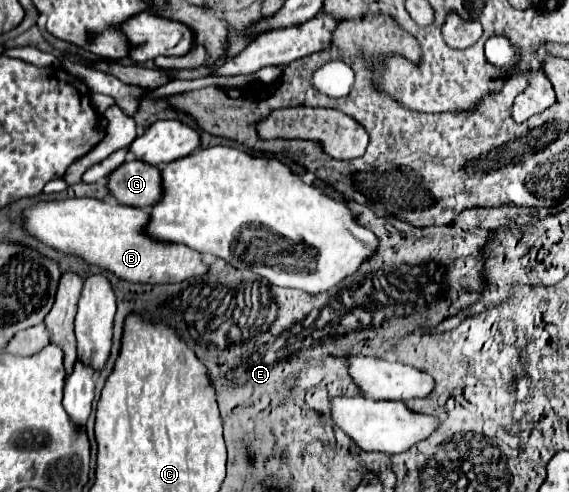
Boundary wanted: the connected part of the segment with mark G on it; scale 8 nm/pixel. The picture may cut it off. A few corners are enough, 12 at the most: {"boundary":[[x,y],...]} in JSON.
{"boundary":[[127,160],[107,176],[109,194],[149,208],[161,198],[159,168]]}

